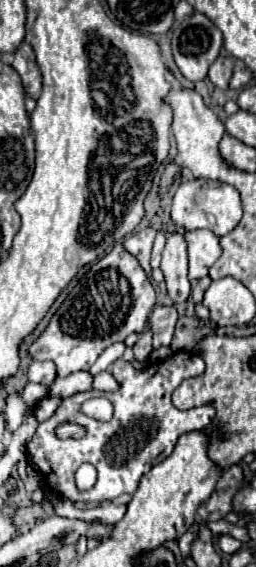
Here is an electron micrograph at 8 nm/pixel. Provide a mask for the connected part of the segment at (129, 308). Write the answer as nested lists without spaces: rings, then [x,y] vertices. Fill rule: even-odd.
[[[115,242],[113,250],[95,262],[67,294],[47,328],[29,346],[29,354],[33,360],[53,360],[59,376],[89,370],[107,346],[123,342],[133,332],[141,334],[147,330],[147,320],[153,306],[155,290],[149,276],[139,266],[137,258],[129,254],[121,242]]]

